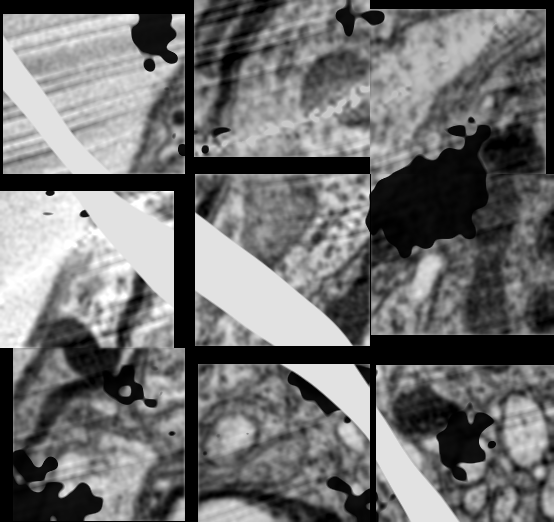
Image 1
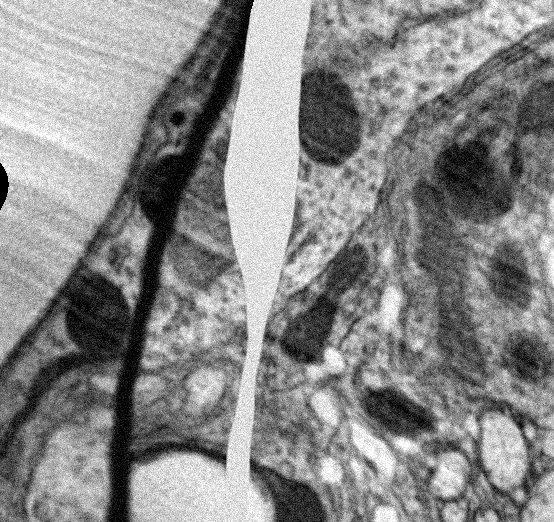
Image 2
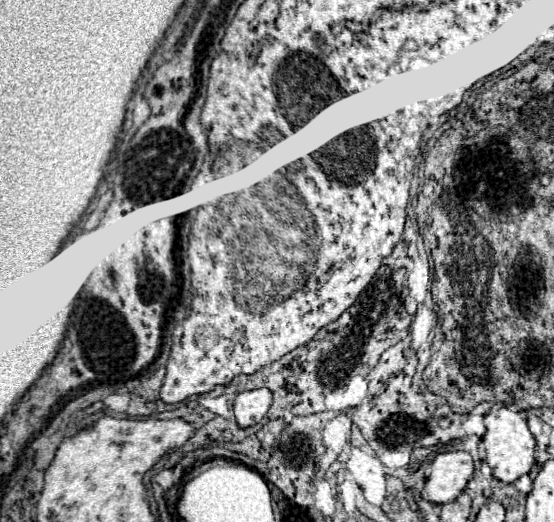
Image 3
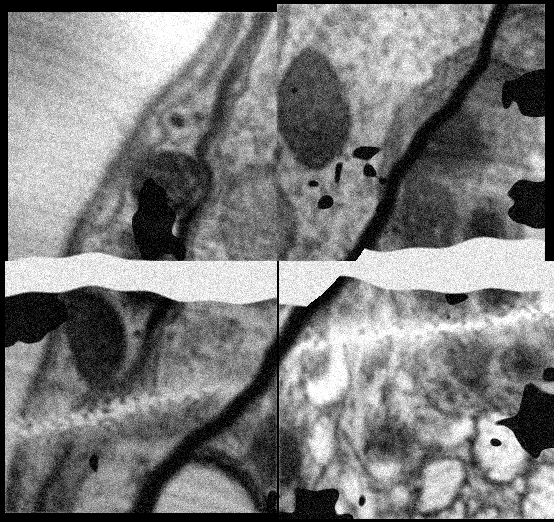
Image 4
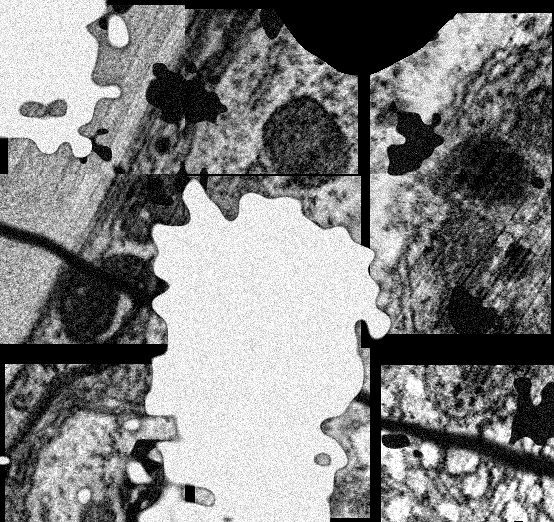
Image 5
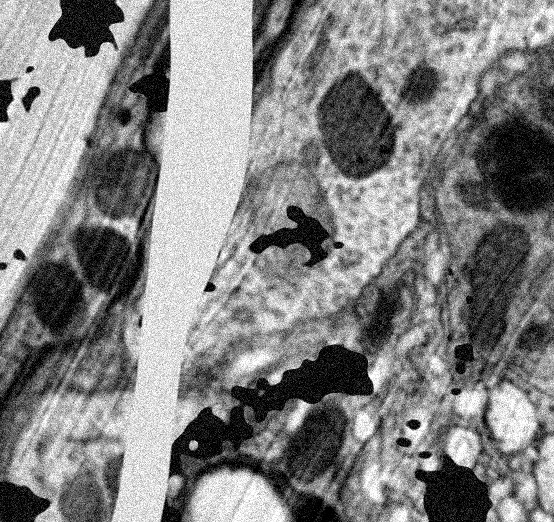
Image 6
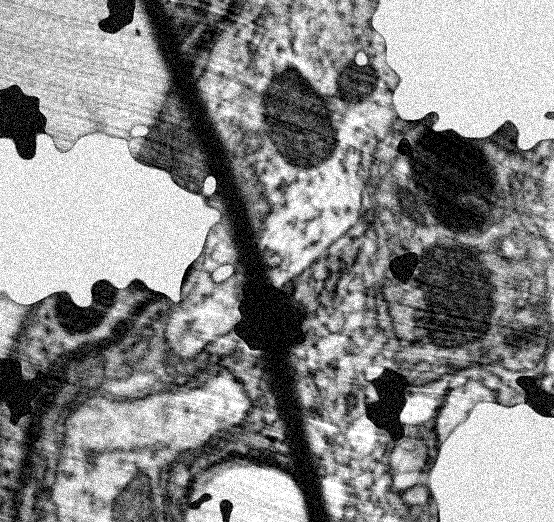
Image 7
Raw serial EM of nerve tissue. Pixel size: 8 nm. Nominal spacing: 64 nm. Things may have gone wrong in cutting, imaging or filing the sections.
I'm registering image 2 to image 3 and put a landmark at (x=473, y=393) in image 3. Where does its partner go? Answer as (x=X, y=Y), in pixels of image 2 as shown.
(x=464, y=386)

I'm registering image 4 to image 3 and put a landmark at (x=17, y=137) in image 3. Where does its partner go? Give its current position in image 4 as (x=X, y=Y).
(x=19, y=117)

